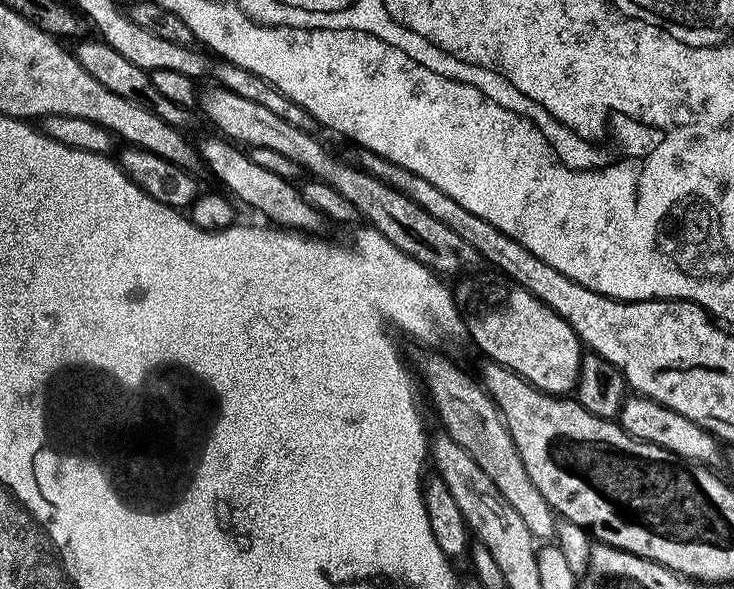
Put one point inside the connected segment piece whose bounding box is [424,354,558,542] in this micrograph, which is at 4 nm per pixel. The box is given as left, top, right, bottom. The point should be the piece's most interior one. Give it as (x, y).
(470, 417)

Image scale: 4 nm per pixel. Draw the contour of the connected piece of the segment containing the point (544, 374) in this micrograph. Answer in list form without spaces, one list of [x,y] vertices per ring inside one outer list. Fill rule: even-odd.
[[[503,274],[476,276],[462,296],[462,319],[467,335],[493,364],[506,366],[548,396],[567,397],[580,373],[580,339],[557,312],[550,310],[530,290],[513,284]]]

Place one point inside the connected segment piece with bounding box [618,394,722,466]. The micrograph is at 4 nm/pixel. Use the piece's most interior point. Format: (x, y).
(645, 420)

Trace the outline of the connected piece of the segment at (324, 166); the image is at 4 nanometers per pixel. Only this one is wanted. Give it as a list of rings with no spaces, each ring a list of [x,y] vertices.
[[[219,86],[211,87],[201,94],[200,108],[208,115],[209,122],[216,127],[213,129],[219,135],[249,149],[274,150],[284,158],[290,158],[297,169],[304,171],[305,168],[311,179],[320,180],[342,194],[358,210],[361,221],[377,228],[397,250],[405,252],[437,274],[456,276],[478,264],[476,251],[462,242],[462,238],[458,238],[458,234],[454,234],[450,226],[438,222],[438,218],[434,218],[434,214],[426,214],[426,210],[422,210],[418,202],[406,198],[406,194],[374,178],[355,163],[352,165],[339,160],[318,137],[312,136],[316,134],[309,129],[294,126],[291,122],[286,122],[286,118],[272,113],[266,106],[250,102],[230,90]]]

